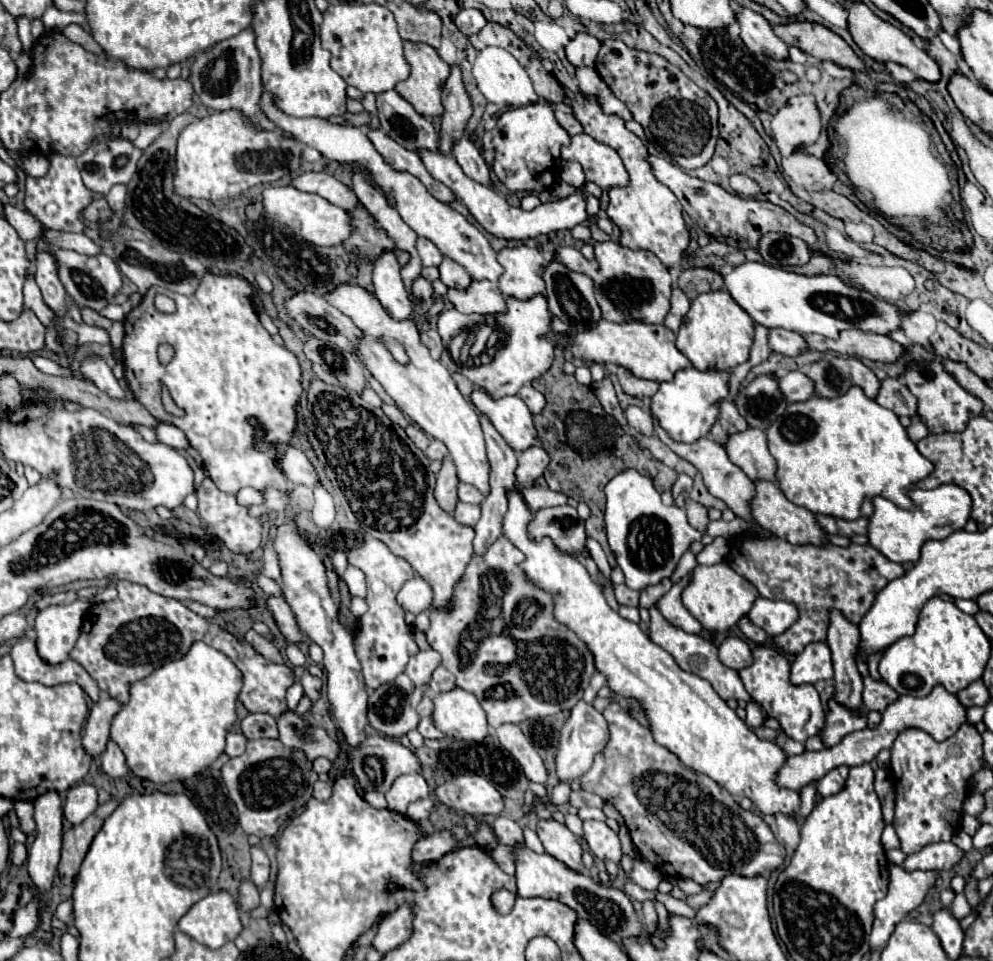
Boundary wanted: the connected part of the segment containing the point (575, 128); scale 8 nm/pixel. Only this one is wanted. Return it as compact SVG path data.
M554 104L554 114L556 114L556 120L566 128L566 132L570 136L584 132L582 124L578 124L578 120L574 118L574 114L570 112L570 106L566 106L566 104Z

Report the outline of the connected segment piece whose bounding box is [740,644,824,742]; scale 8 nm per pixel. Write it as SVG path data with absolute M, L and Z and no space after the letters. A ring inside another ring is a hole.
M756 644L752 646L752 658L754 662L748 668L740 670L740 678L748 694L762 706L766 716L776 718L786 736L792 740L806 742L810 736L820 734L824 728L824 710L820 696L812 684L790 684L790 662L786 654L774 646Z

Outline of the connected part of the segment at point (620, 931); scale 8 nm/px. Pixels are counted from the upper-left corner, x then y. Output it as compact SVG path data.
M528 848L516 850L516 880L520 896L540 896L564 902L566 906L576 910L578 916L586 916L590 924L594 924L606 938L614 940L616 944L622 944L624 938L644 932L644 924L632 908L632 900L622 890L604 886L592 880L588 874L574 872L572 868L566 868L566 864L562 864L560 860L554 860L554 856L550 854L536 854Z

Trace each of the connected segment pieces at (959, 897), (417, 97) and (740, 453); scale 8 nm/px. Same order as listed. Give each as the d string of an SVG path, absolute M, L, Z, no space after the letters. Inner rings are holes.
M956 894L950 910L952 910L952 914L954 914L958 920L962 920L964 916L968 916L968 914L970 914L970 904L966 902L966 896L964 896L964 894Z
M404 42L404 56L412 66L410 78L396 84L396 92L408 100L422 116L442 116L440 102L442 84L450 74L450 66L438 56L430 44Z
M750 428L742 434L730 436L726 452L730 460L740 466L750 480L770 480L772 484L778 484L778 466L774 464L774 458L768 452L764 430Z

